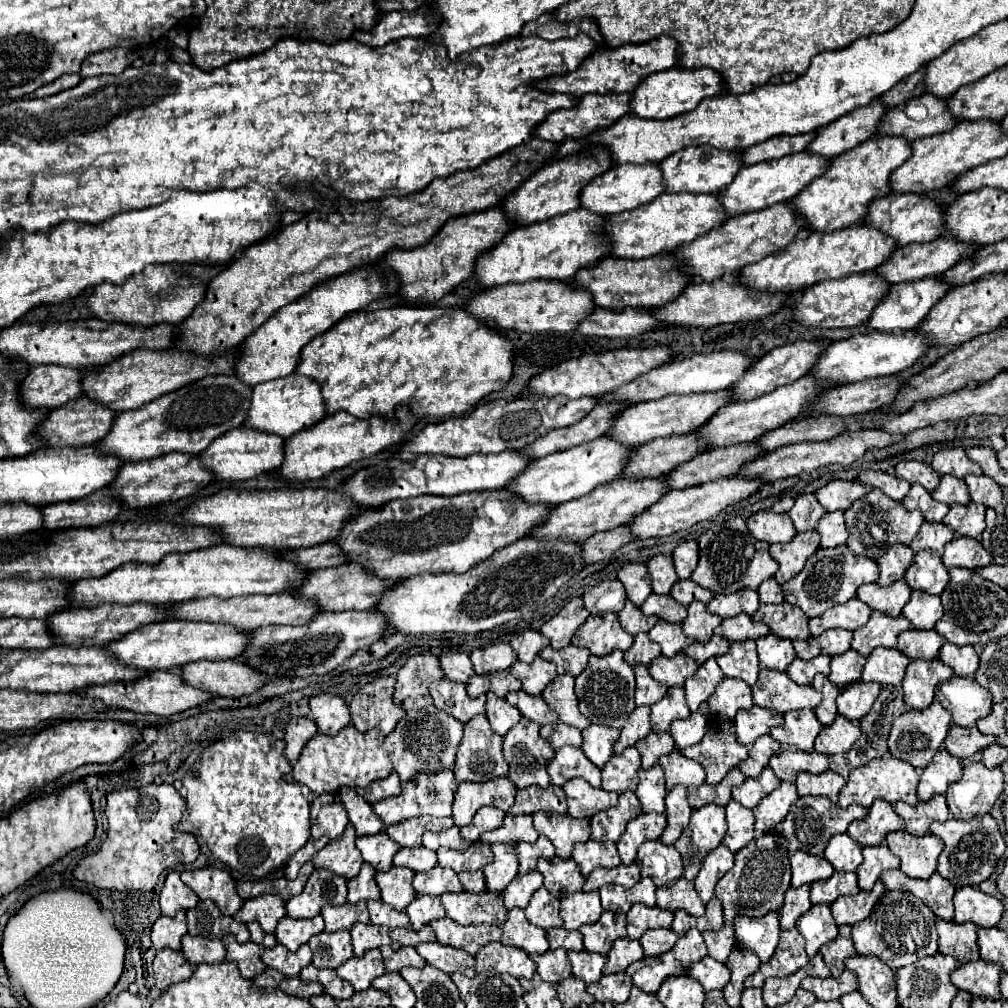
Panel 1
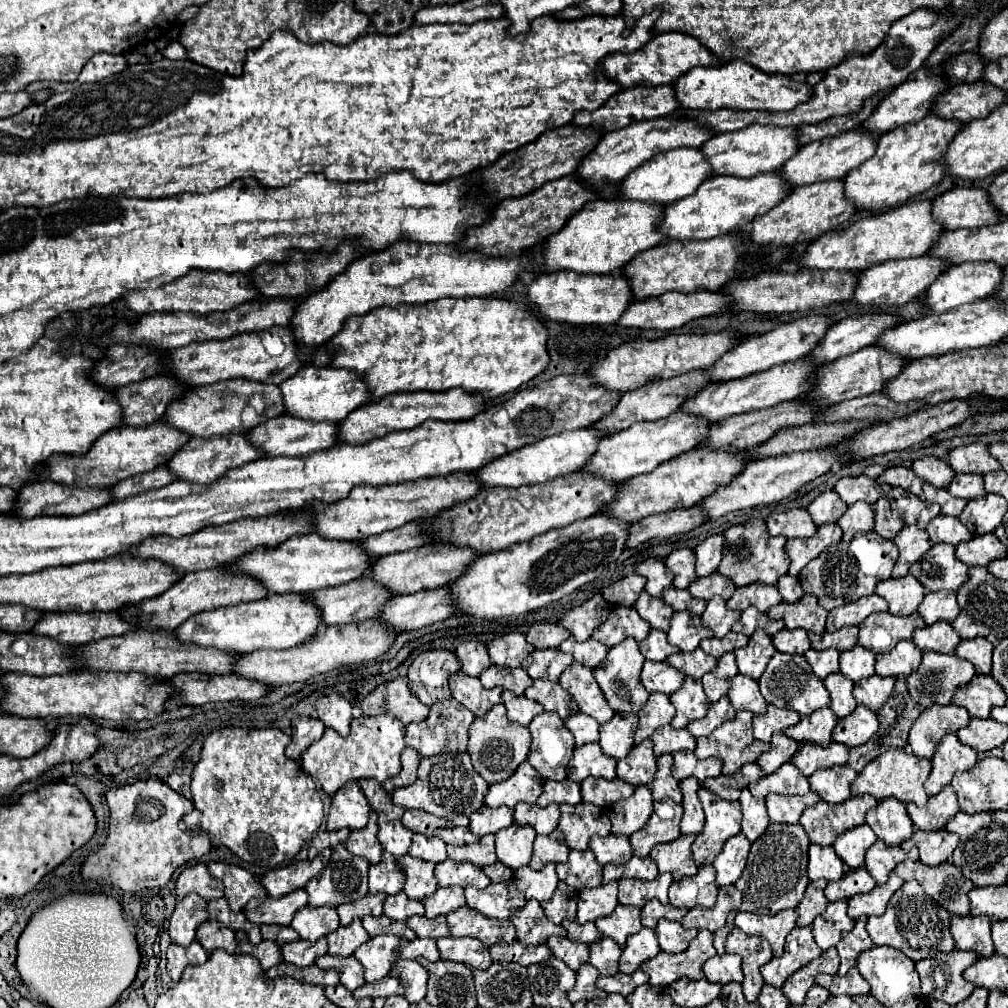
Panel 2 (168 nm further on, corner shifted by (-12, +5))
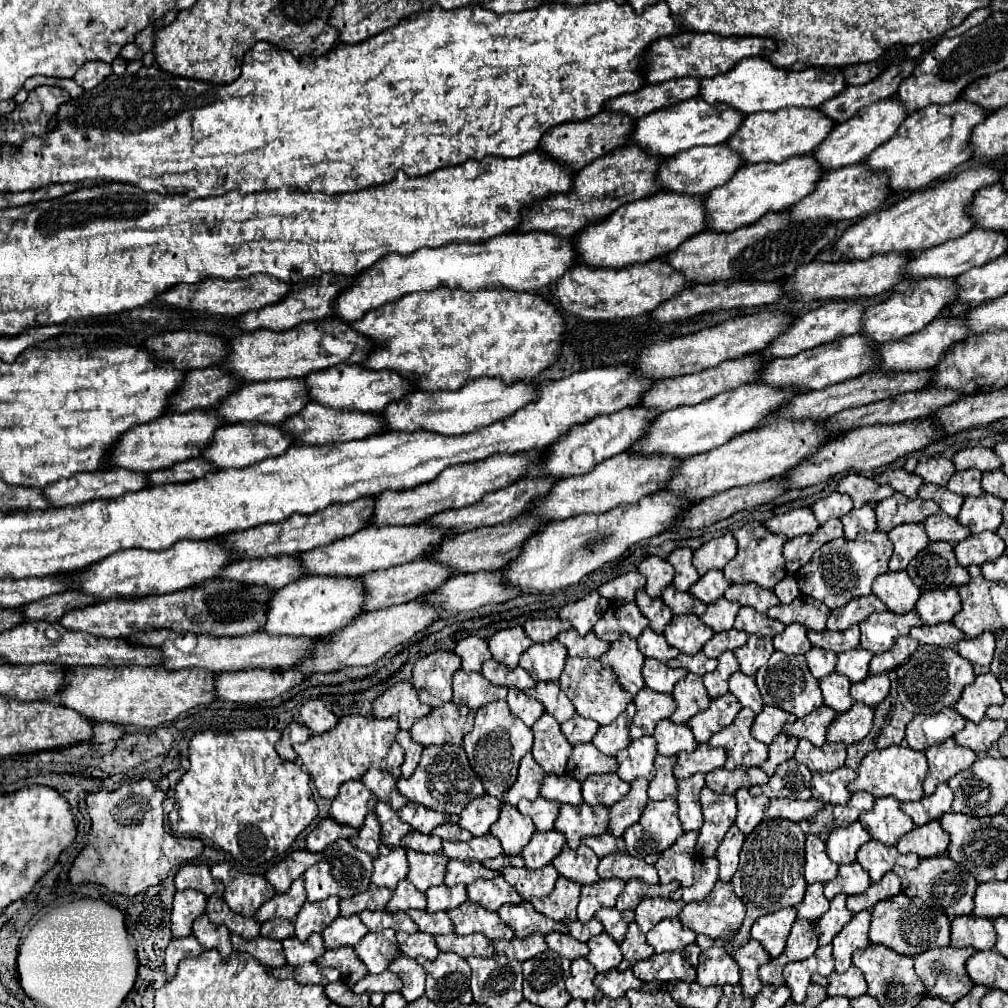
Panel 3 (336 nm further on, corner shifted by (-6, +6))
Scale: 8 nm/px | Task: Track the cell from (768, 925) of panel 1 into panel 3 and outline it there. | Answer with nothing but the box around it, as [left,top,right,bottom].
[751,908,797,958]

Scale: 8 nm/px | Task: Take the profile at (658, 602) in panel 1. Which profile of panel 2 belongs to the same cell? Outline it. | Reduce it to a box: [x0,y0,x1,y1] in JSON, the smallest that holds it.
[663,587,705,615]

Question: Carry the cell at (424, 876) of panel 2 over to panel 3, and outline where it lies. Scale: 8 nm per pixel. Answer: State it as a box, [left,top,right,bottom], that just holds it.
[407,852,449,892]

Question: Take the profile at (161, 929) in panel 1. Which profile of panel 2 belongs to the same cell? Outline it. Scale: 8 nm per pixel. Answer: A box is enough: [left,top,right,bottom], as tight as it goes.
[169,893,209,947]

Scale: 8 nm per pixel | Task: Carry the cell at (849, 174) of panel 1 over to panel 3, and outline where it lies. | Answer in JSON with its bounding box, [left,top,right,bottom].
[865,98,989,192]

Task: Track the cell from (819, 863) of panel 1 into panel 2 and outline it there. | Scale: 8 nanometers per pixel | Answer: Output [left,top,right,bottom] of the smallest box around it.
[807,845,845,881]

